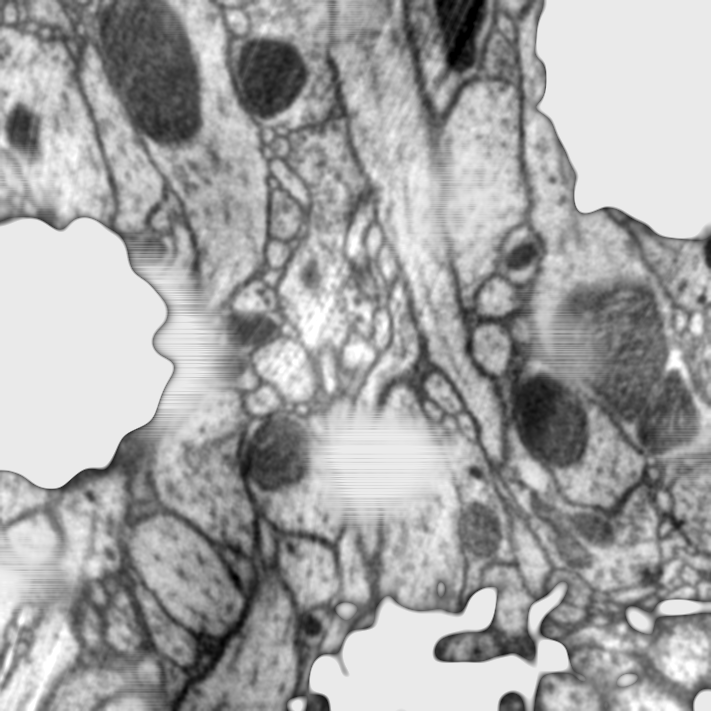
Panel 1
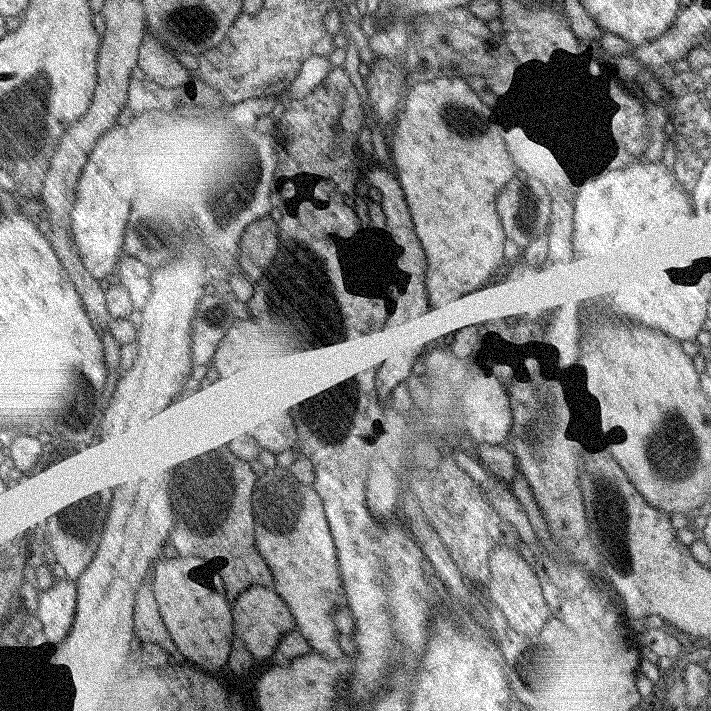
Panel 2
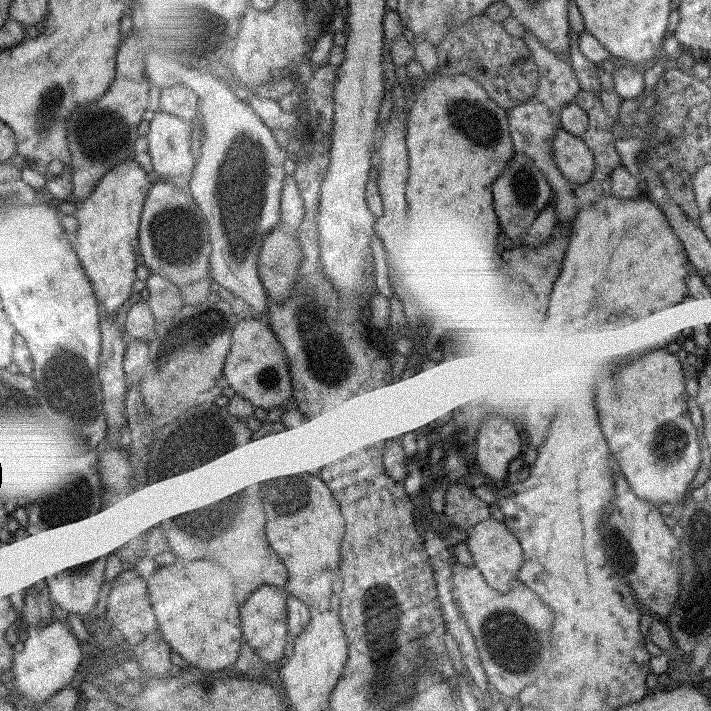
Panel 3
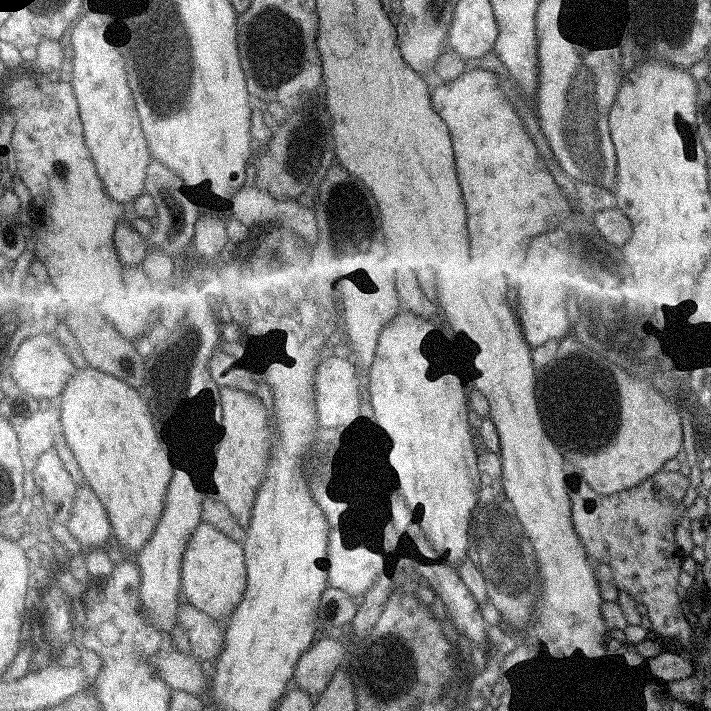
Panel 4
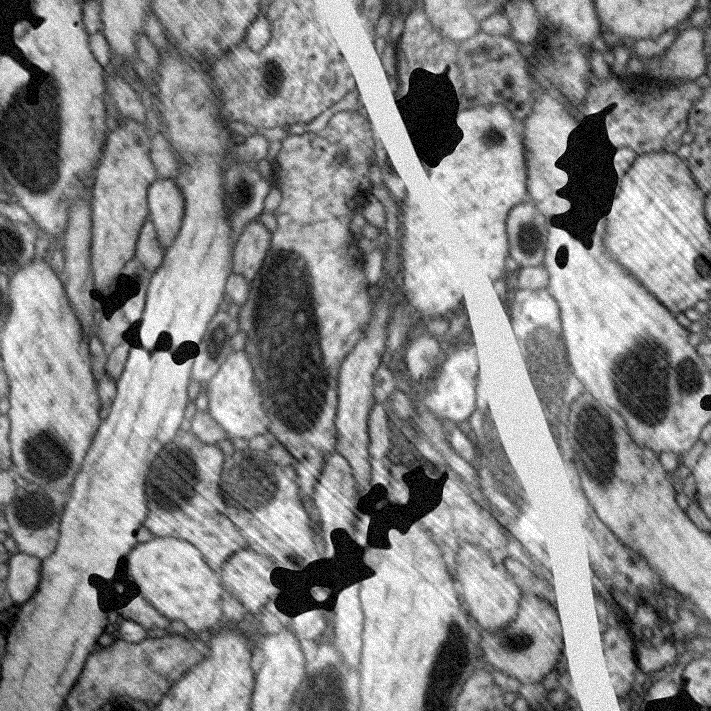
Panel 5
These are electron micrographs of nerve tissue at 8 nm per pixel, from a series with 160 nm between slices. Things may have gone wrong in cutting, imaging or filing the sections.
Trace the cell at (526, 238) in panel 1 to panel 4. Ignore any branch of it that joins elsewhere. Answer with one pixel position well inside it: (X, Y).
(550, 256)

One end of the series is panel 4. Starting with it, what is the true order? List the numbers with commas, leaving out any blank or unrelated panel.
4, 1, 5, 2, 3

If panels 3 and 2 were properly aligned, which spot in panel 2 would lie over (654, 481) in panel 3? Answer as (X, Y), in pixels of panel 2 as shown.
(667, 501)

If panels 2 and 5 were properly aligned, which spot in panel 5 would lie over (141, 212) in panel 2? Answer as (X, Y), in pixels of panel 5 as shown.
(154, 236)

